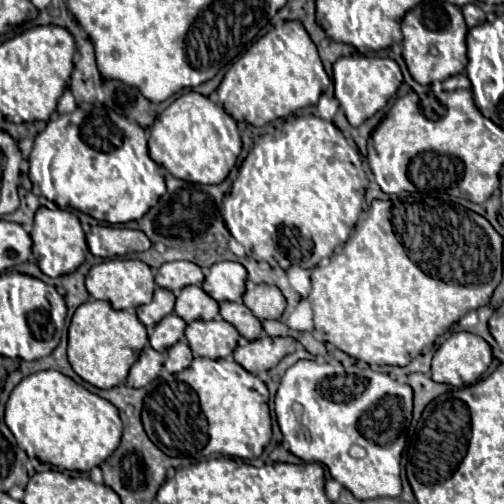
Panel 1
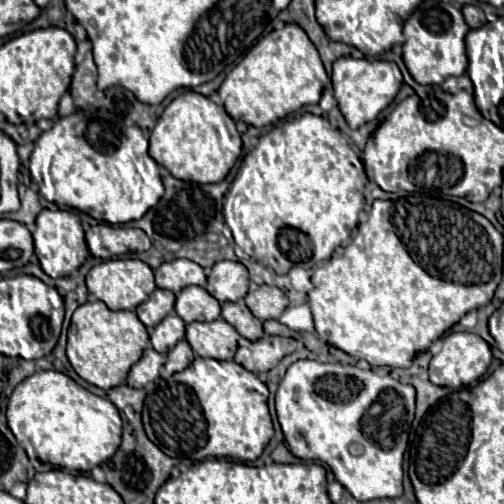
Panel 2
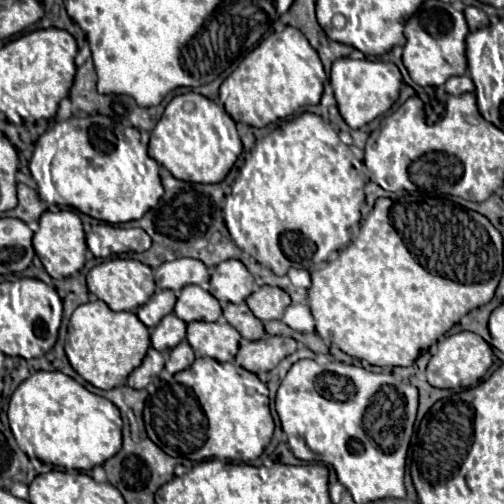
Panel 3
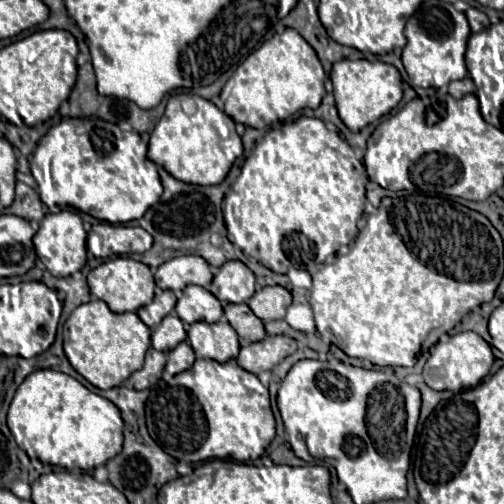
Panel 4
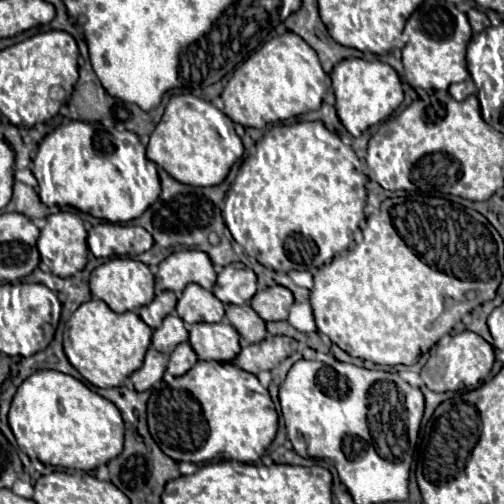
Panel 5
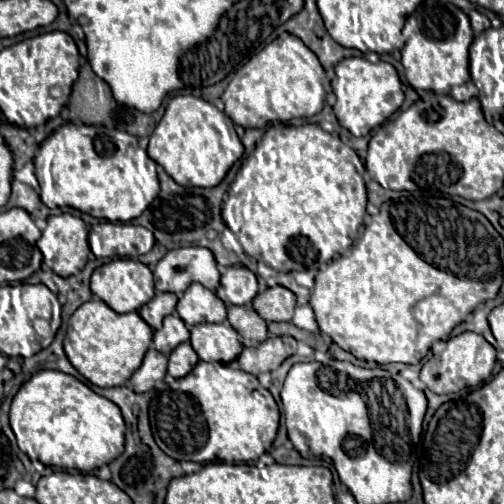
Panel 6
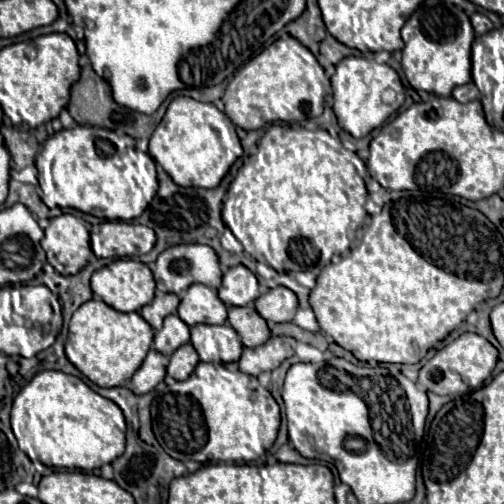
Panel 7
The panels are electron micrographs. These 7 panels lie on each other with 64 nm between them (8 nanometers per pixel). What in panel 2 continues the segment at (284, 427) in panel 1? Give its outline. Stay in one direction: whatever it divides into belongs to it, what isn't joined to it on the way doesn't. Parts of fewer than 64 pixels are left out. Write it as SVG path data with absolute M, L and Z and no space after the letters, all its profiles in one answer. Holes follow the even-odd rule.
M298 360L294 362L286 376L282 378L280 386L278 386L278 392L276 392L276 416L278 416L278 422L282 426L282 432L284 432L284 438L288 442L288 448L290 452L300 458L300 460L314 460L314 462L324 462L332 468L336 480L360 502L368 502L368 500L376 500L376 498L398 498L404 494L404 488L402 488L402 460L404 460L404 452L406 452L406 446L408 446L408 434L410 434L410 426L412 426L412 420L414 420L414 402L416 402L416 390L414 386L410 384L402 384L398 380L394 380L390 374L376 374L372 370L360 370L356 366L344 366L340 362L334 362L334 364L322 364L322 362L316 362L316 360ZM352 444L358 444L364 448L362 454L352 454L350 452L350 446Z

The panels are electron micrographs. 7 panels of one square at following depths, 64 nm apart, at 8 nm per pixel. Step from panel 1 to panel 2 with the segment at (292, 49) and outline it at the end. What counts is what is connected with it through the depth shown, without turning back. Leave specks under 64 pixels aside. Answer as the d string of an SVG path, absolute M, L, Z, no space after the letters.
M286 24L282 30L272 30L256 42L224 78L218 94L232 120L260 128L278 118L286 118L306 104L318 104L329 82L330 77L306 32L298 24Z

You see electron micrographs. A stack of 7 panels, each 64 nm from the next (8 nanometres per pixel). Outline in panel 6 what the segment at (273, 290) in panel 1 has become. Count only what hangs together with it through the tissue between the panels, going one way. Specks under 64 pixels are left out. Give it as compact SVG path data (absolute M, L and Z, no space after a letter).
M274 286L258 294L252 304L266 322L290 322L296 306L296 296L284 286Z

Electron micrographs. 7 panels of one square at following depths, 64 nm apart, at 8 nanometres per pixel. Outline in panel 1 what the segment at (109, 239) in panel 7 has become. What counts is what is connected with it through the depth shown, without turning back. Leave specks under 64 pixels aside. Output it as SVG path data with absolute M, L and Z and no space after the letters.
M74 212L82 228L86 232L86 242L90 252L103 259L114 257L124 257L131 255L132 252L144 252L152 244L148 236L140 230L130 230L122 226L112 226L108 224L96 224L88 214Z

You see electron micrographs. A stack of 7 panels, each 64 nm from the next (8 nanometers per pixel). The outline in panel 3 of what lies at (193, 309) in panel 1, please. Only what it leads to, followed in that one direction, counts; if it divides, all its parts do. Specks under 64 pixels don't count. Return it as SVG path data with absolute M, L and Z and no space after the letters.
M186 286L186 288L182 288L180 298L174 306L174 314L180 320L184 320L186 324L194 322L194 320L216 322L222 316L222 308L220 308L220 302L204 288Z

